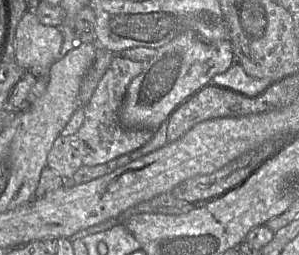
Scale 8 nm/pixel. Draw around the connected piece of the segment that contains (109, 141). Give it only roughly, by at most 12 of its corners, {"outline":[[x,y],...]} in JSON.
{"outline":[[112,60],[77,136],[83,166],[141,148],[154,130],[124,127],[119,112],[144,63]]}

